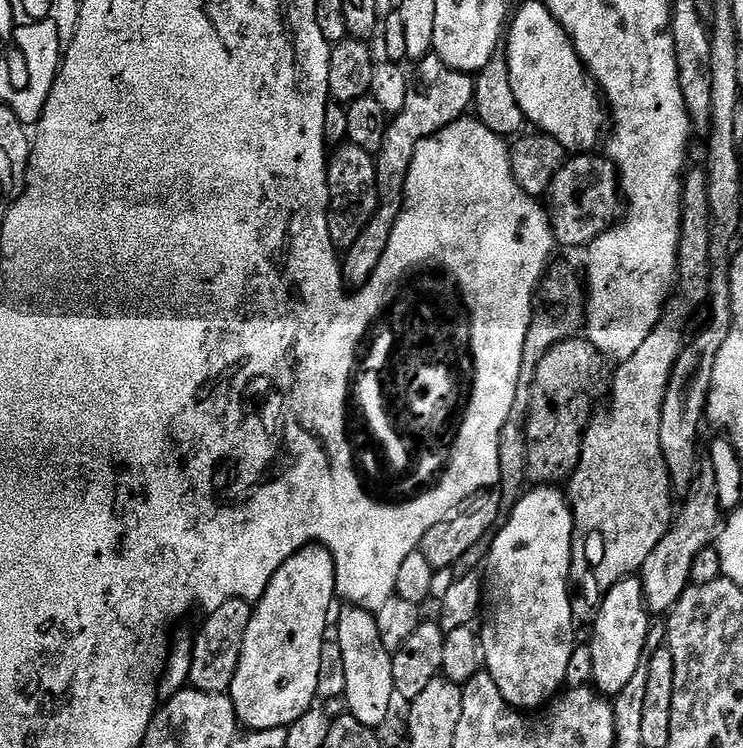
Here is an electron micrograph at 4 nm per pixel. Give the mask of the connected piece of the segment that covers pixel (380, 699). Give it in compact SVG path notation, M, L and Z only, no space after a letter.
M345 607L340 621L335 621L334 636L340 639L340 656L344 659L344 696L348 699L347 711L358 722L368 728L379 729L380 724L388 720L388 711L392 708L392 700L396 696L394 686L394 670L392 669L393 653L389 645L384 643L376 618L366 608Z

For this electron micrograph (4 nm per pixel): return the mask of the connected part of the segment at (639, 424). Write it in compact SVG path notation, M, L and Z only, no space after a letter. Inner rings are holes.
M698 166L693 167L691 171L692 180L685 176L683 177L682 195L680 197L680 245L678 246L678 266L676 267L678 291L675 294L669 295L668 303L665 304L663 312L660 313L656 324L652 327L652 333L648 335L646 342L642 342L642 346L638 346L638 350L634 350L634 354L630 358L621 360L615 365L616 368L614 368L610 376L610 396L612 392L612 401L609 402L608 409L606 409L605 412L597 411L592 419L588 421L588 428L584 432L584 441L582 442L582 450L580 451L580 461L576 467L576 471L573 472L570 477L570 485L572 484L570 503L574 521L574 547L572 550L572 574L570 580L574 585L574 591L571 593L572 614L577 621L586 619L588 615L589 619L589 617L599 609L601 602L604 600L604 595L620 580L639 573L646 562L646 558L650 558L650 554L654 554L654 546L658 546L658 542L662 542L662 538L668 533L669 528L672 527L672 521L674 519L672 487L674 487L674 481L670 474L670 470L666 466L666 458L662 458L662 406L666 398L666 390L670 382L672 368L676 365L676 359L680 357L680 351L684 349L686 337L689 335L688 323L691 322L692 315L696 312L696 307L698 307L699 304L701 307L701 305L707 301L708 280L712 277L712 261L708 258L710 254L710 238L712 237L712 215L710 214L708 173L703 167L699 168Z

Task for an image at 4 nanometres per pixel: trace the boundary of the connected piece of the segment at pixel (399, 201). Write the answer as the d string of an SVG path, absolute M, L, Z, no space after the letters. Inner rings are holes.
M429 54L415 65L416 76L411 77L406 94L406 106L397 116L391 117L388 133L382 142L376 162L376 185L380 204L376 207L376 216L370 218L366 230L358 234L358 242L350 246L342 256L342 273L345 285L360 289L379 273L382 254L390 242L394 222L398 222L404 208L404 187L414 158L414 150L428 136L433 136L454 121L461 119L464 112L473 107L476 86L473 77L443 64L434 54Z

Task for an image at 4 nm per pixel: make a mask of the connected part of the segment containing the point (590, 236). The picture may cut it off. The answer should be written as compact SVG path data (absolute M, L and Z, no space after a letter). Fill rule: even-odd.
M576 154L568 158L548 186L546 211L561 249L583 249L621 219L622 193L616 167L603 155L596 155Z

